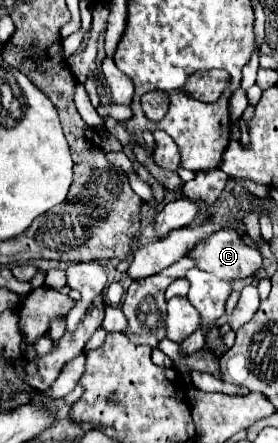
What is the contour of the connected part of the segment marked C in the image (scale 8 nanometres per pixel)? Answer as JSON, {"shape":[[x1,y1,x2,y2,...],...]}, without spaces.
{"shape":[[222,228,206,244,198,244,190,258,196,260,196,268,230,282,246,280,262,266,260,250,232,228]]}

